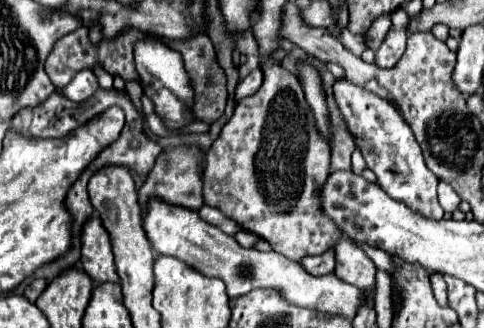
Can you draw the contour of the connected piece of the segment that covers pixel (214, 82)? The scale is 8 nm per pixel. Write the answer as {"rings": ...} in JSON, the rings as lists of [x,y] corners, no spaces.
{"rings":[[[198,34],[190,42],[174,42],[174,40],[166,40],[166,42],[172,48],[176,48],[178,52],[182,52],[184,66],[186,66],[190,78],[192,78],[192,86],[198,86],[196,102],[194,102],[196,118],[202,120],[202,122],[208,122],[208,124],[216,122],[224,114],[224,106],[226,106],[226,100],[228,100],[228,88],[226,88],[226,74],[224,74],[222,66],[218,64],[214,44],[210,42],[210,38],[206,34]]]}

